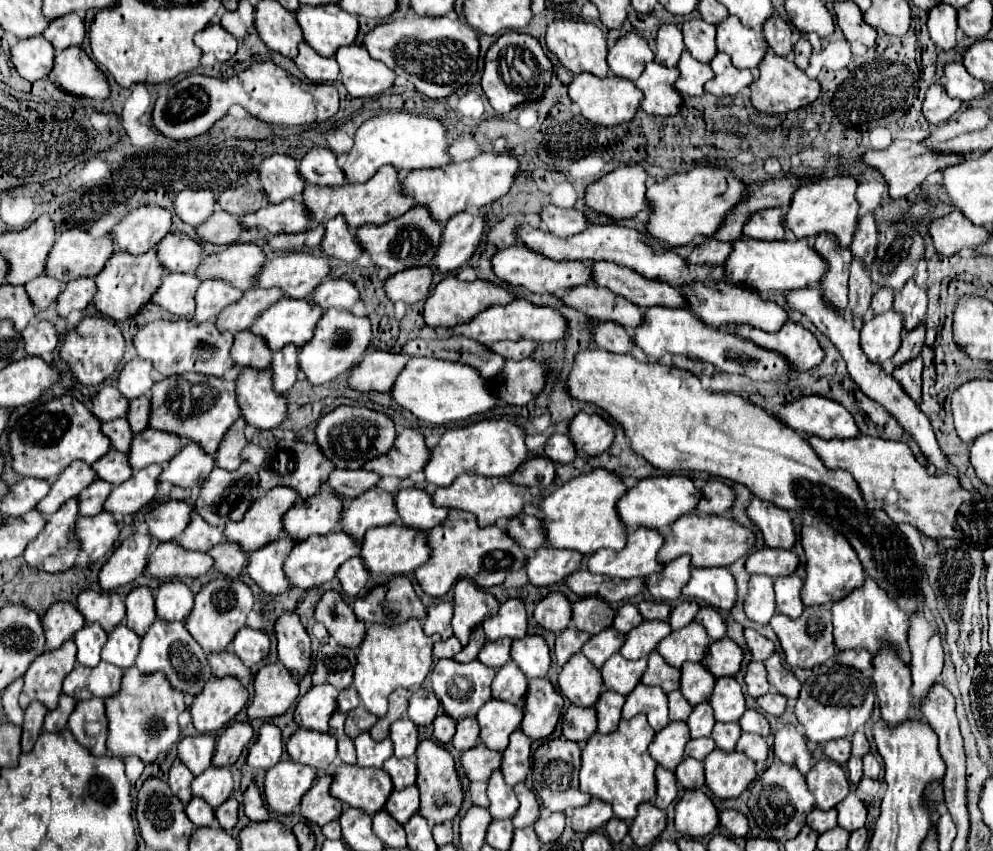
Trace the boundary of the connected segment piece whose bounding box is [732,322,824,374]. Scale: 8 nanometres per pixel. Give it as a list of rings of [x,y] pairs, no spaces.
[[[786,322],[786,326],[782,326],[778,332],[764,332],[748,324],[736,324],[732,334],[748,342],[756,342],[760,348],[782,354],[794,374],[816,368],[824,358],[824,352],[814,334],[798,322]]]

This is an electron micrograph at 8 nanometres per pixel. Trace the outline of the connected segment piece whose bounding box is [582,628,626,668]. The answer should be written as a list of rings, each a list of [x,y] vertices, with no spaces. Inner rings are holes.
[[[610,628],[610,630],[602,630],[600,634],[592,636],[586,644],[584,644],[584,650],[586,652],[586,658],[596,666],[600,668],[612,654],[616,654],[622,644],[624,644],[624,634],[620,634],[618,630]]]

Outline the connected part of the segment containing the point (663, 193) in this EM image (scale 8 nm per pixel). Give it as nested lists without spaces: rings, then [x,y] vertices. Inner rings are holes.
[[[698,164],[690,172],[672,174],[662,182],[654,182],[646,196],[650,202],[650,216],[646,220],[646,230],[652,238],[666,242],[668,246],[684,246],[696,238],[712,236],[728,210],[732,210],[744,196],[746,186],[728,168],[714,168]]]

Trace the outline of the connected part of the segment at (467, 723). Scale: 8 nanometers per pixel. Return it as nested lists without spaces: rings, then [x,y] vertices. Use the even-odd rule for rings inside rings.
[[[464,718],[464,720],[460,720],[458,726],[456,726],[456,734],[454,734],[454,738],[452,738],[452,746],[454,746],[456,750],[464,752],[464,750],[476,746],[478,736],[480,736],[480,726],[478,726],[478,722],[476,722],[474,718]]]

